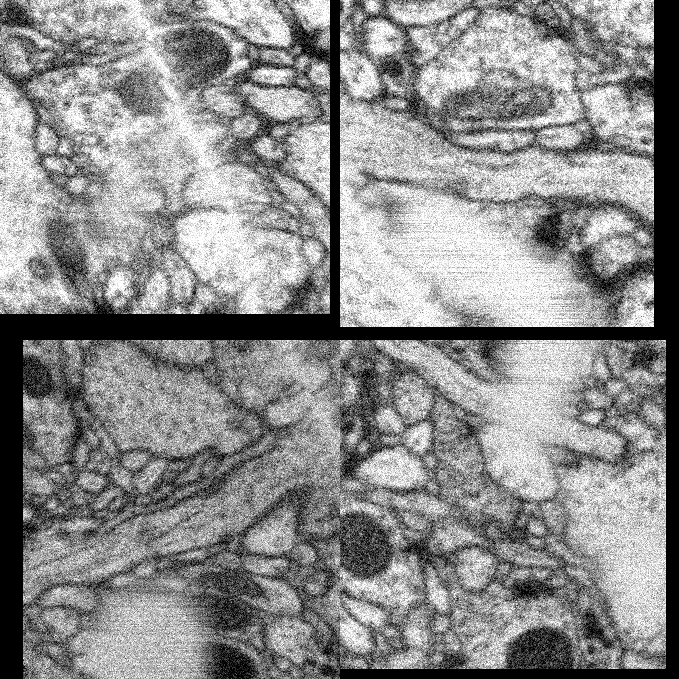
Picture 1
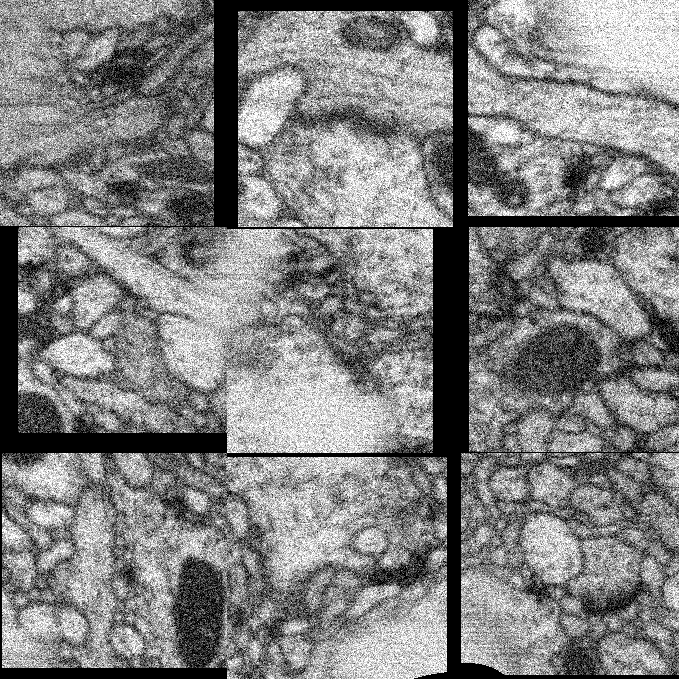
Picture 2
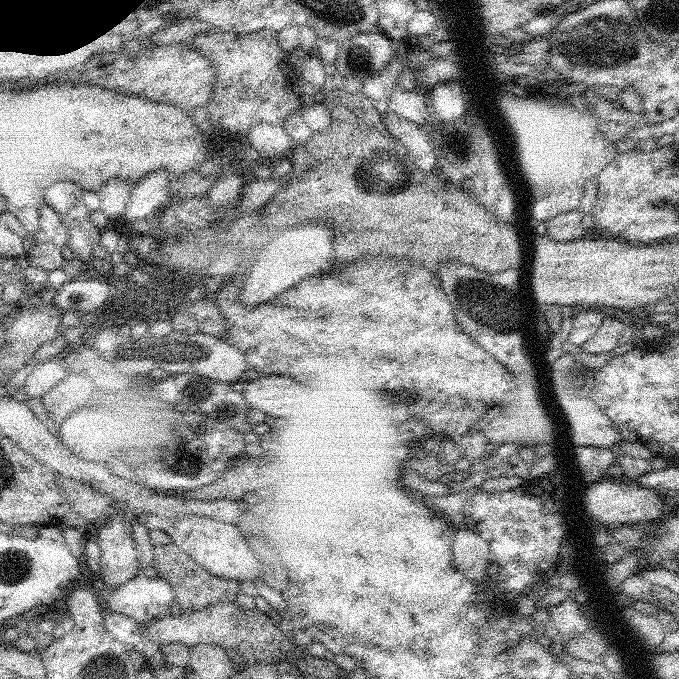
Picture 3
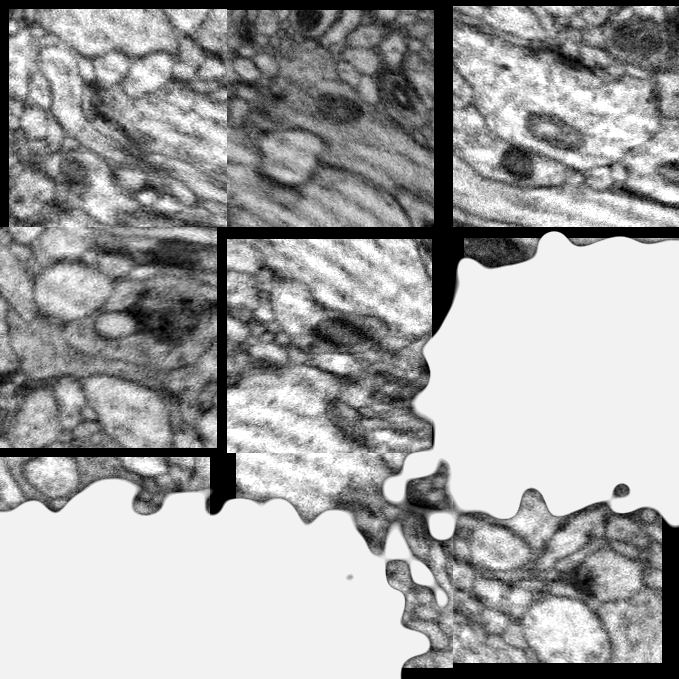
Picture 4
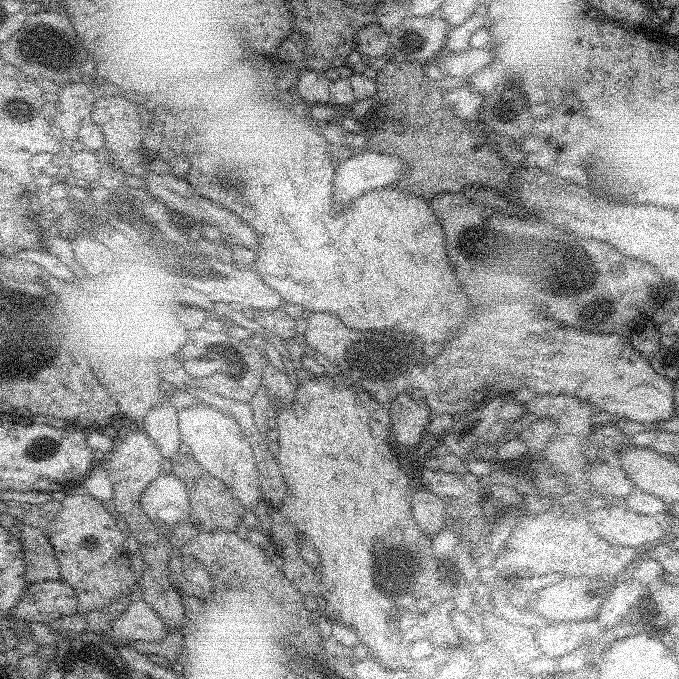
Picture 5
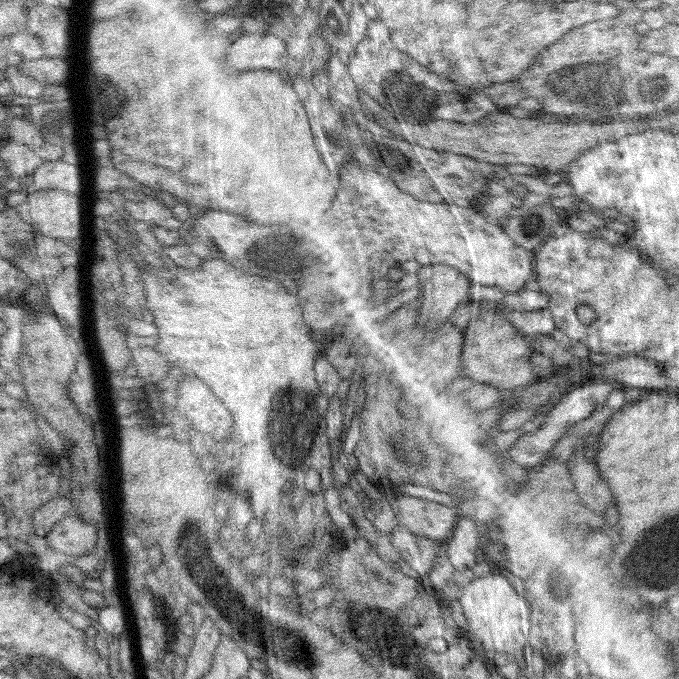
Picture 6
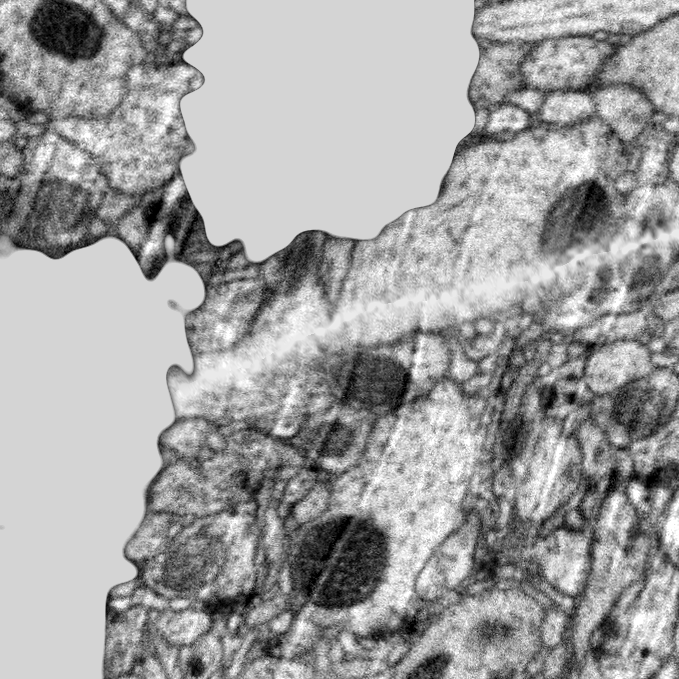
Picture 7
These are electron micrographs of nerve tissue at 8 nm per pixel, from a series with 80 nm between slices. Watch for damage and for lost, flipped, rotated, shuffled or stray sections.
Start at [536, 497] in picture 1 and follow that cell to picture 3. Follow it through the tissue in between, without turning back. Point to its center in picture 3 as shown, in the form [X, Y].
[220, 548]

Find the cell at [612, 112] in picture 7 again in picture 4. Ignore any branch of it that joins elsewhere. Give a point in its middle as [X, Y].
[110, 71]

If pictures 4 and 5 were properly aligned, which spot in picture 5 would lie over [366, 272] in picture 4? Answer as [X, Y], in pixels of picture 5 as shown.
[382, 292]

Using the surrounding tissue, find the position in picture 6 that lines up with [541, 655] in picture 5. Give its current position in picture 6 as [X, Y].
[414, 569]

